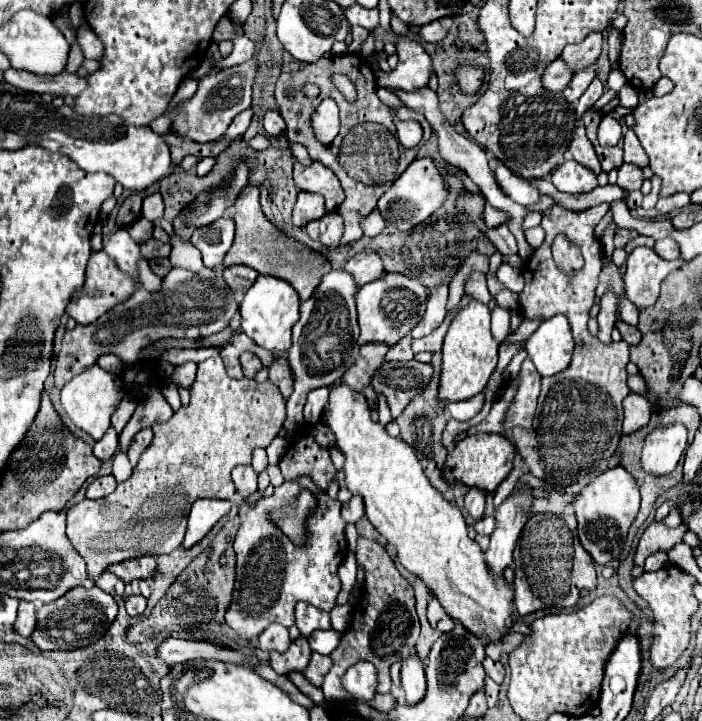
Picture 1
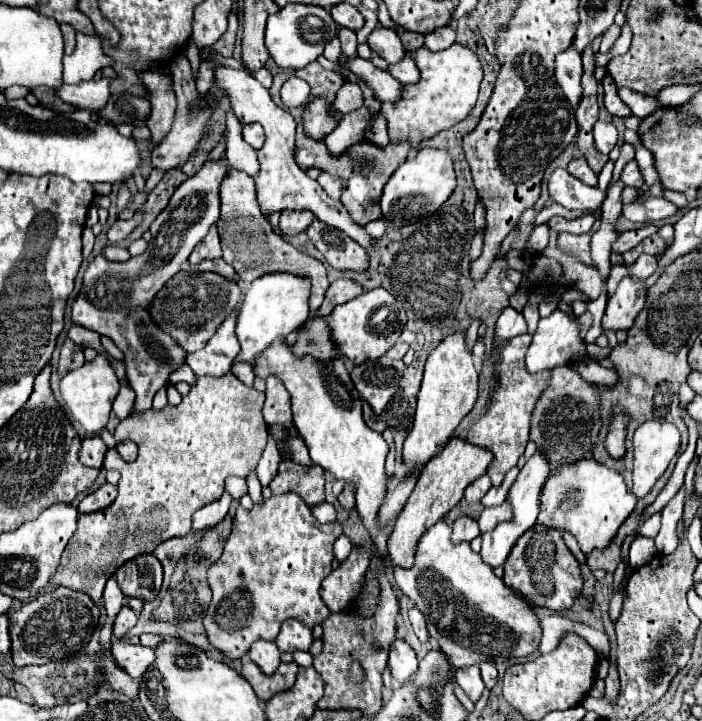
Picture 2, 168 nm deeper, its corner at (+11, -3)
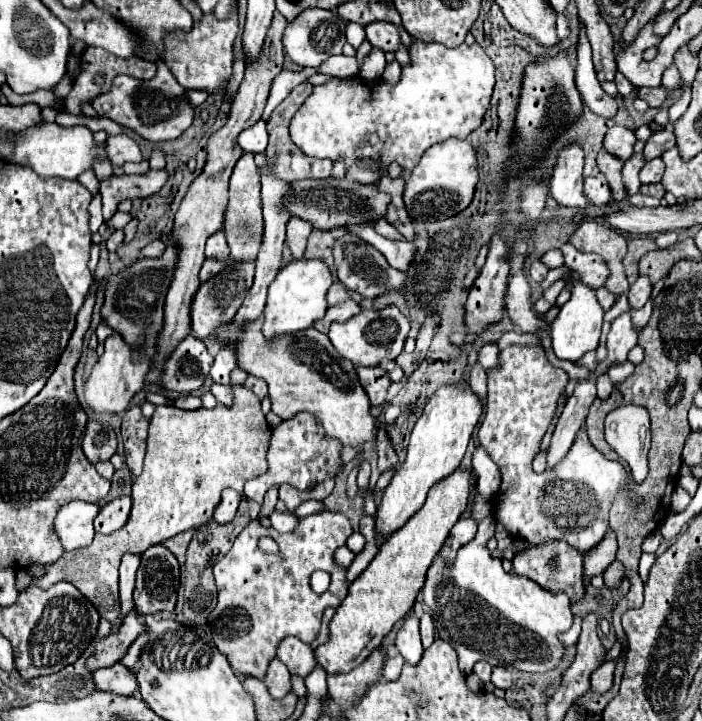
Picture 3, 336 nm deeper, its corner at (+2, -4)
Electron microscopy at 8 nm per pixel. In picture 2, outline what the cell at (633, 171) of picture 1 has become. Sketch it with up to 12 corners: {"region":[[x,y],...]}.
{"region":[[636,160],[624,166],[620,180],[636,190],[644,184]]}

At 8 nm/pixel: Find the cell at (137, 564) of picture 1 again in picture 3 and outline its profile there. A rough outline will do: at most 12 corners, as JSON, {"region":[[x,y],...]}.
{"region":[[149,547],[133,591],[139,615],[173,611],[179,563]]}

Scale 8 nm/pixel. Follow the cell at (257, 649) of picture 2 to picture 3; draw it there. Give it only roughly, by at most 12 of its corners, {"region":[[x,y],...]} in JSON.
{"region":[[279,659],[269,663],[263,681],[273,699],[291,691],[291,675]]}

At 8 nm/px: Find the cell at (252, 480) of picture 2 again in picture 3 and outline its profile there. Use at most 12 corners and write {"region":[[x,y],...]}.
{"region":[[273,511],[269,519],[277,531],[289,533],[297,517],[289,511]]}

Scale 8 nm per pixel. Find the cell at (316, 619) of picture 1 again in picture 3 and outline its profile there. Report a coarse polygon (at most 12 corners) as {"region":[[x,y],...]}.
{"region":[[285,637],[277,659],[289,673],[307,677],[315,669],[313,649]]}

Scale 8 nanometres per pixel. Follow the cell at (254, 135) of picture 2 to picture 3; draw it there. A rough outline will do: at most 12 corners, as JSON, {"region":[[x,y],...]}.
{"region":[[265,121],[239,135],[245,153],[263,153],[267,147]]}

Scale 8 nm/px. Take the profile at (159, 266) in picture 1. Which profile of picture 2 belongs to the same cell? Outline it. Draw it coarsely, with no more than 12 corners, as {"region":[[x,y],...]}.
{"region":[[206,160],[128,262],[98,254],[72,322],[124,352],[132,414],[186,352],[148,304],[220,218],[228,160]]}

